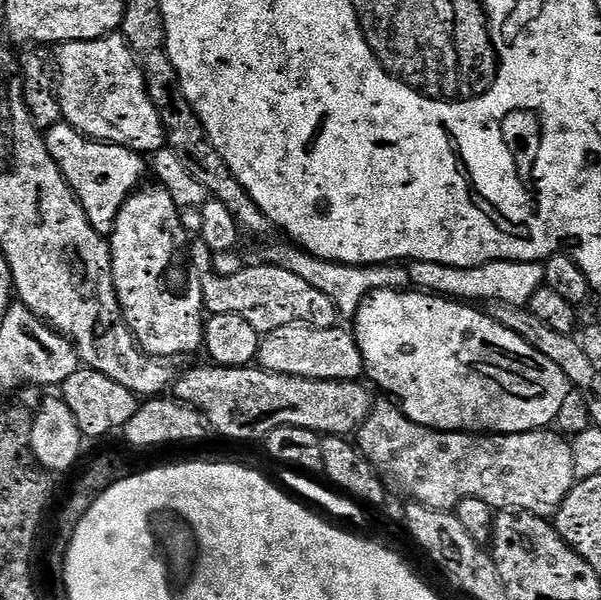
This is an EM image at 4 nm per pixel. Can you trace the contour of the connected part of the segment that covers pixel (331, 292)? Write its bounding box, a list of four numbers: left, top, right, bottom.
[265,242,545,318]

